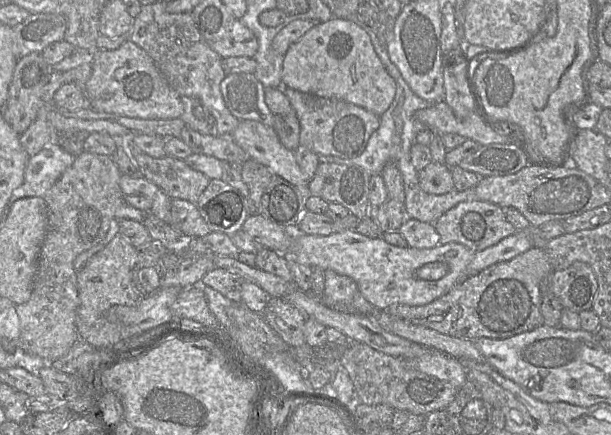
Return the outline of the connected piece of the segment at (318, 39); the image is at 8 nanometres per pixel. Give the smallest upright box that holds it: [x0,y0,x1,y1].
[281,17,396,117]

